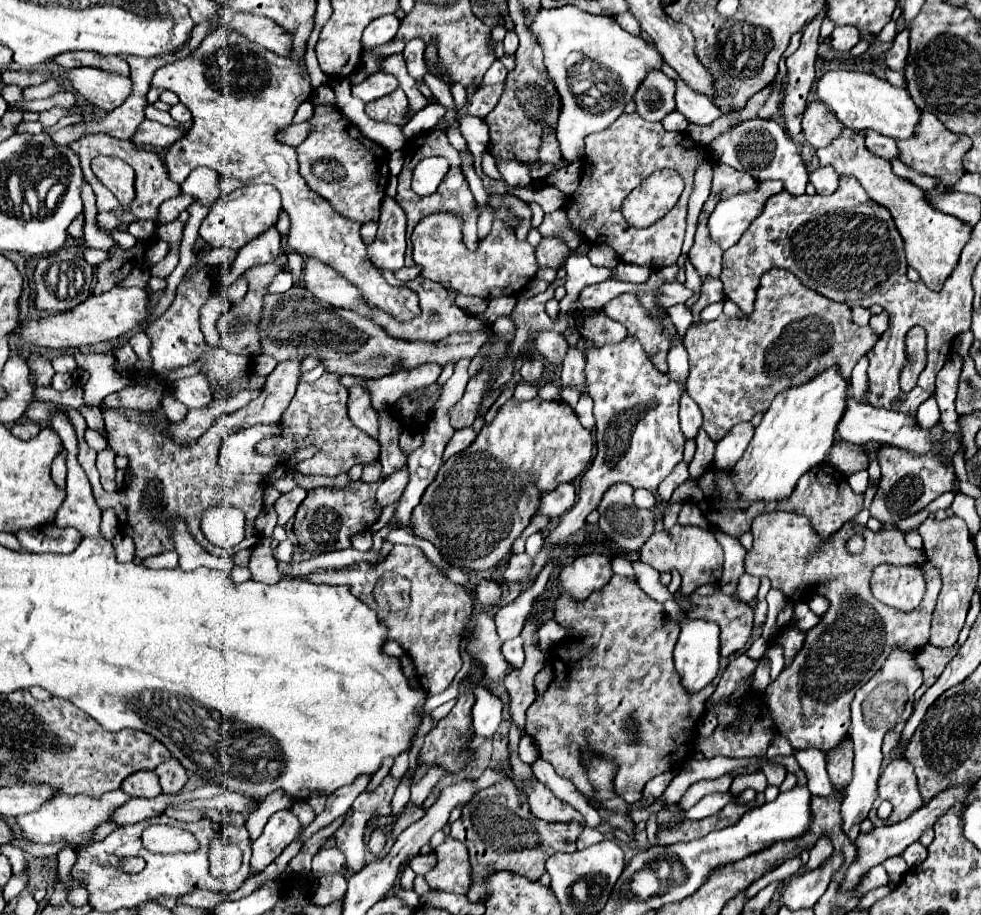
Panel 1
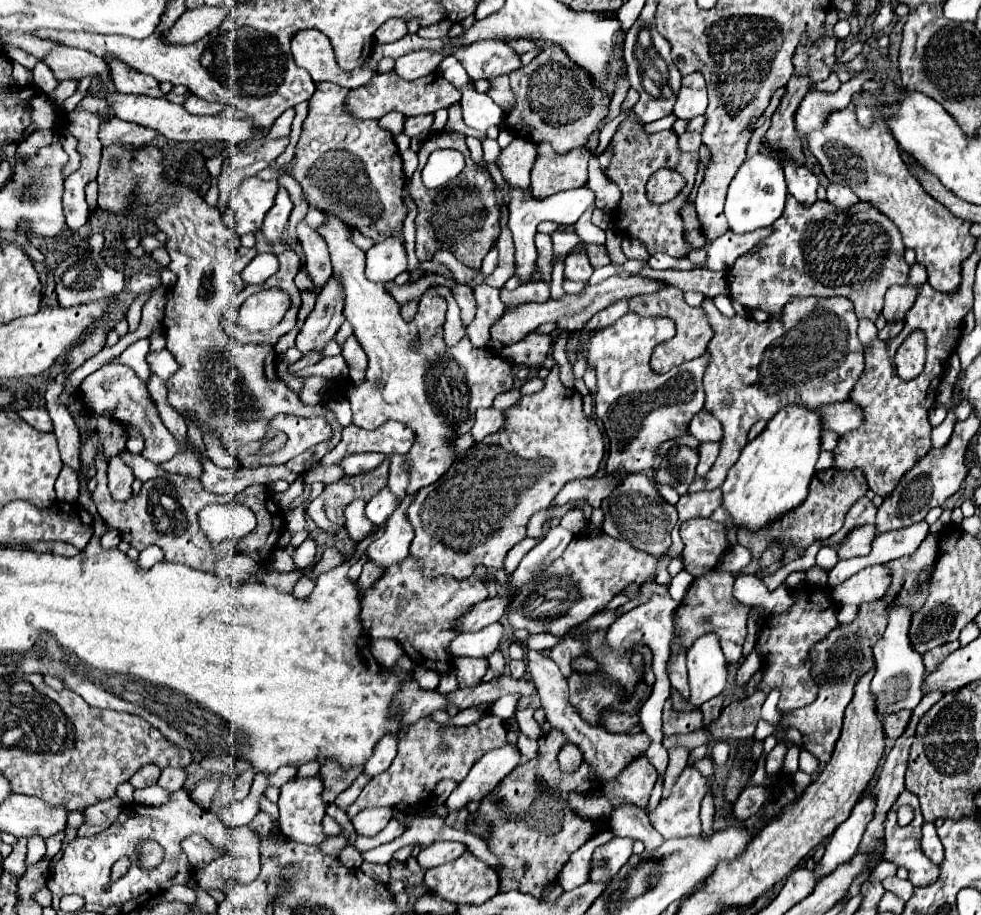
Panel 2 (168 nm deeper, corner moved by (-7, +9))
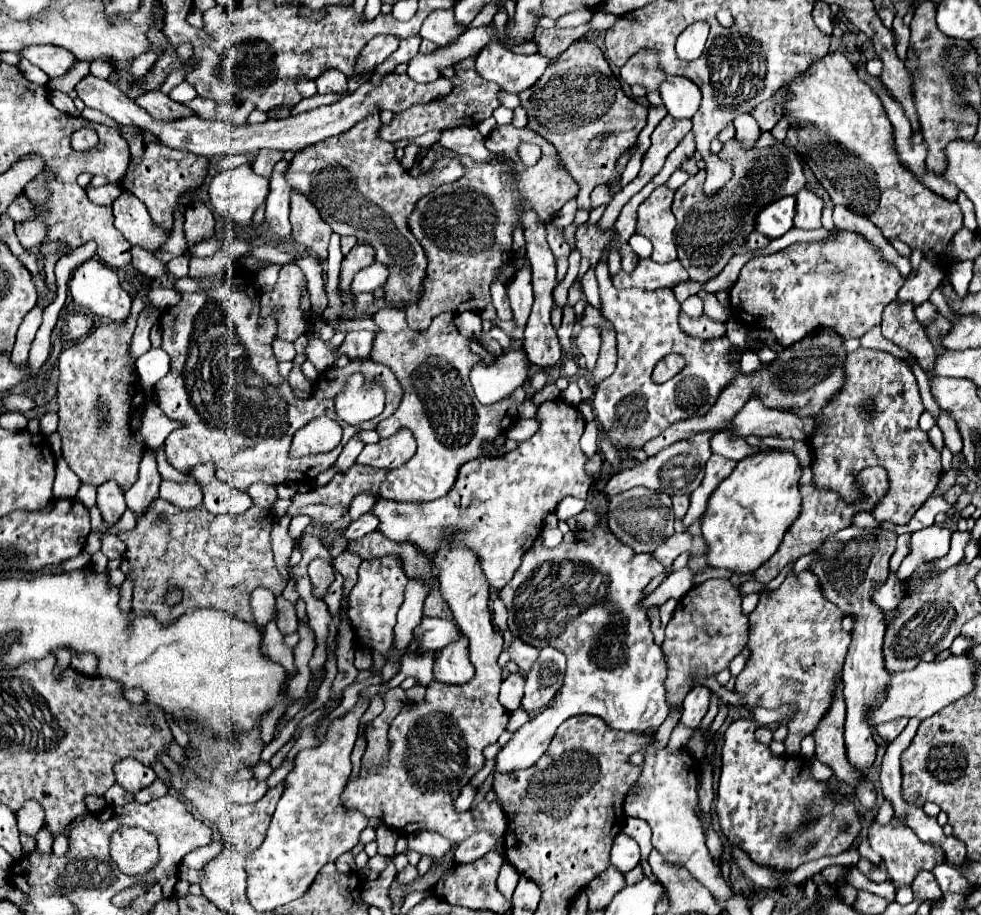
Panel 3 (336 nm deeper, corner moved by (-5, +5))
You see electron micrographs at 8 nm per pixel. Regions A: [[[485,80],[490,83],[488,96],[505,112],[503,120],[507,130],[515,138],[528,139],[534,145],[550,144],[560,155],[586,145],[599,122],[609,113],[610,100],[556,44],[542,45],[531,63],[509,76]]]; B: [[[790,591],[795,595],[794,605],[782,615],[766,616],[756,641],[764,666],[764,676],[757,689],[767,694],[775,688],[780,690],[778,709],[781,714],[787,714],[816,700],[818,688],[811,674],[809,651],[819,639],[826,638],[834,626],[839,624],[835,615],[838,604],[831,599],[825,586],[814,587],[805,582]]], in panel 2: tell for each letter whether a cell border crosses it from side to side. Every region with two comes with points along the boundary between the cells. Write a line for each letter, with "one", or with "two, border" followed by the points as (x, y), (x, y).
A: two, border (509, 76), (508, 84), (512, 93), (513, 104), (504, 111)
B: one

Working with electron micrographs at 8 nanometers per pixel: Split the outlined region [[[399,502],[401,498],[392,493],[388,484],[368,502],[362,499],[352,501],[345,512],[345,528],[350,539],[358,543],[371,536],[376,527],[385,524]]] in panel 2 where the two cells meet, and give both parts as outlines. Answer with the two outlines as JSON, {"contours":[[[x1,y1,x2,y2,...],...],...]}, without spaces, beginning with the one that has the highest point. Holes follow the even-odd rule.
{"contours":[[[388,484,374,495,373,499,366,502,365,513,370,522,374,522,376,527,384,525,386,519,392,515,393,511,399,506,401,498,392,493]],[[357,499,346,507,345,528,350,539,356,543,368,538,376,530,374,522,367,519,365,506,365,501]]]}

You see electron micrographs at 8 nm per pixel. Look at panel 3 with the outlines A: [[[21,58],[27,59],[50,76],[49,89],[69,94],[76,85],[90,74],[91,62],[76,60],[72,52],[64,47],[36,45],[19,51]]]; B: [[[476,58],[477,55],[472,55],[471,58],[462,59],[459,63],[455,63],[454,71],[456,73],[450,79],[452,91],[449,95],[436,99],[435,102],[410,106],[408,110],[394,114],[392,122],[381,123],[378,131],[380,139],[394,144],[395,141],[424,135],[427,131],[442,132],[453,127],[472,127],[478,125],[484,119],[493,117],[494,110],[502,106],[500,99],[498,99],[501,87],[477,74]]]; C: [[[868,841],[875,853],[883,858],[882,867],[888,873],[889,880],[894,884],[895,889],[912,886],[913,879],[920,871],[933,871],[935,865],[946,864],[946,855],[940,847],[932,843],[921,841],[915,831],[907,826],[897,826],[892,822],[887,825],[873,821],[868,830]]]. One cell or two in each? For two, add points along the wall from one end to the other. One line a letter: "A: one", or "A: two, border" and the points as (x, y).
A: two, border (77, 62), (59, 76), (50, 79)
B: one
C: one

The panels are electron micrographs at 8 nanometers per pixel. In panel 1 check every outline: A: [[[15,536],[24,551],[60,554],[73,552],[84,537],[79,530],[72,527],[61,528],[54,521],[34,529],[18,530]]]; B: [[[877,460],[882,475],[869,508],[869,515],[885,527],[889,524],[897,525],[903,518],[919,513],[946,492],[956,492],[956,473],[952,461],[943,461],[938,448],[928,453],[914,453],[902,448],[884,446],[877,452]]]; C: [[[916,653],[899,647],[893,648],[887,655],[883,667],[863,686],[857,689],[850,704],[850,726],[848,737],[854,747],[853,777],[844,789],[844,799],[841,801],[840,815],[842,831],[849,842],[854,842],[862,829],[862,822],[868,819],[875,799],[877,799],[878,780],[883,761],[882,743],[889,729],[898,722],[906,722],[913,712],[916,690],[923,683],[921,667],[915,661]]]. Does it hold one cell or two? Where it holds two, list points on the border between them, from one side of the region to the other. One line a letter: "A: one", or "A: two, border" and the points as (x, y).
A: one
B: one
C: one

